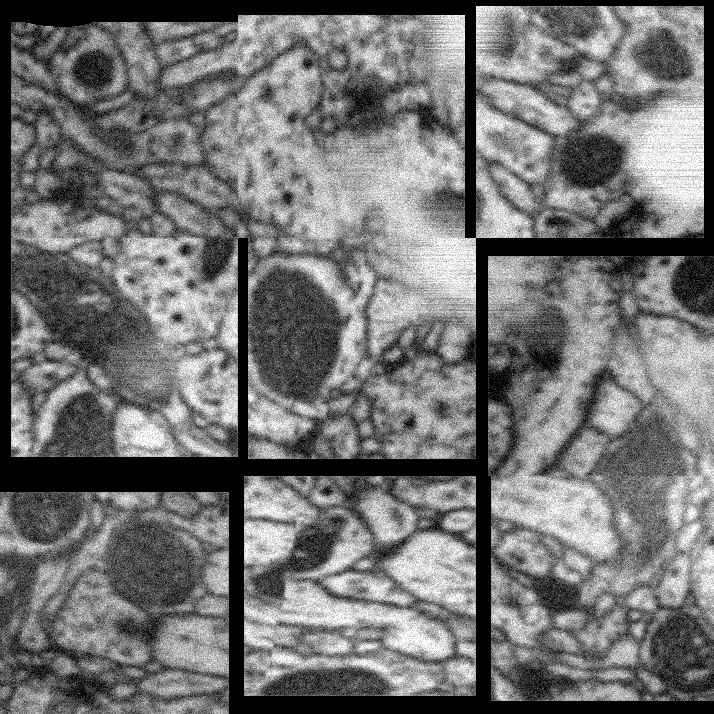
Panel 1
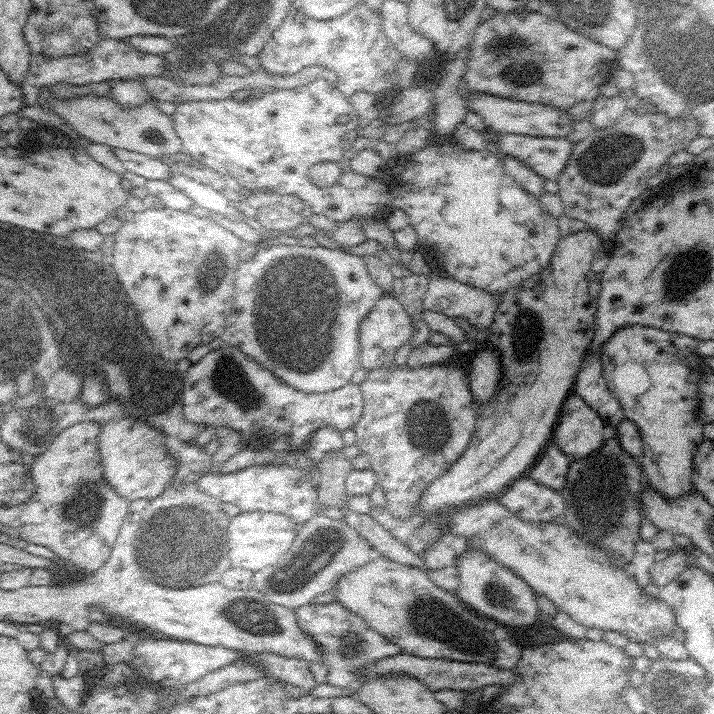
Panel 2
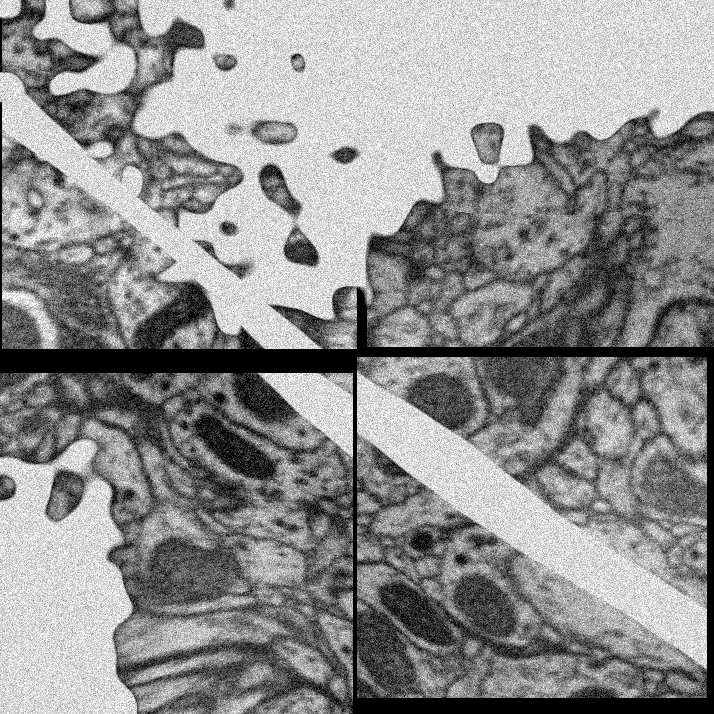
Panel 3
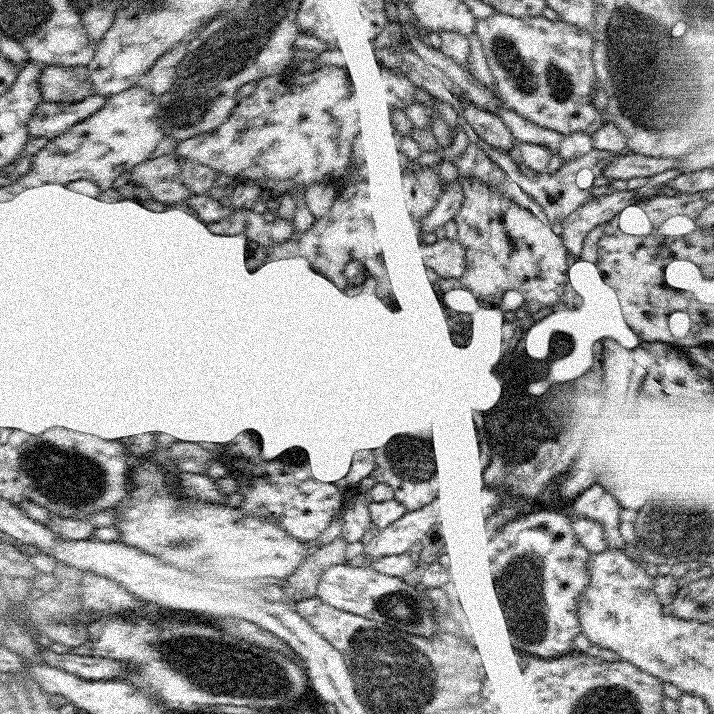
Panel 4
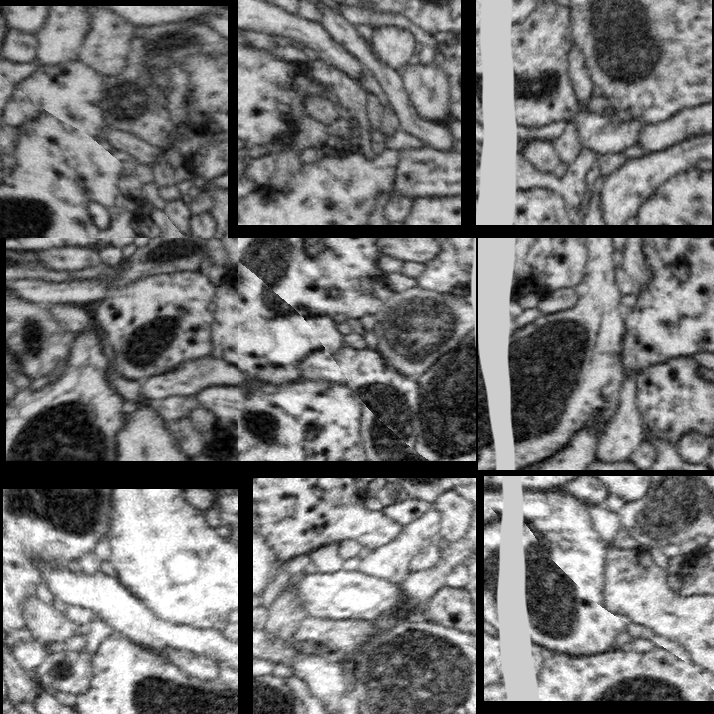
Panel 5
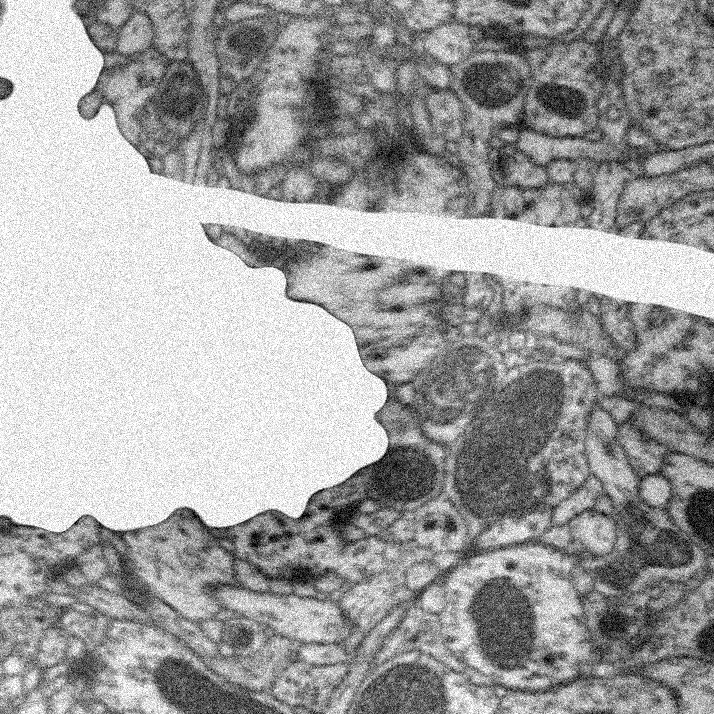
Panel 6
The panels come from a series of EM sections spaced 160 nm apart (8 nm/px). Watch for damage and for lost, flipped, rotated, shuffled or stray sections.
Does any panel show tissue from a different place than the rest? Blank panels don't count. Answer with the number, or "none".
none

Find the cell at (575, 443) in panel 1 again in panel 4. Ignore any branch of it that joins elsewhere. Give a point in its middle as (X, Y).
(595, 504)

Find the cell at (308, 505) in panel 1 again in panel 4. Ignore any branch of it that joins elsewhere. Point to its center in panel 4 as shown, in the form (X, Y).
(204, 536)

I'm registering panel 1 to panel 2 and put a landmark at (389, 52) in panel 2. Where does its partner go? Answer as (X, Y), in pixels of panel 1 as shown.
(369, 35)

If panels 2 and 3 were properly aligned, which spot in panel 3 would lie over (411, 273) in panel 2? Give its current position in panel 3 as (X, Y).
(445, 278)

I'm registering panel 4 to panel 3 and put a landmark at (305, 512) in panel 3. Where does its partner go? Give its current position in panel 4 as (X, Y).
(327, 488)

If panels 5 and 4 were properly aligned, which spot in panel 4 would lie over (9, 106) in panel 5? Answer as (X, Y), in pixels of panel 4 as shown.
(31, 128)

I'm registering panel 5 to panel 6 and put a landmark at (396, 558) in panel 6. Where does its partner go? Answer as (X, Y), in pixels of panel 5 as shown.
(415, 539)

